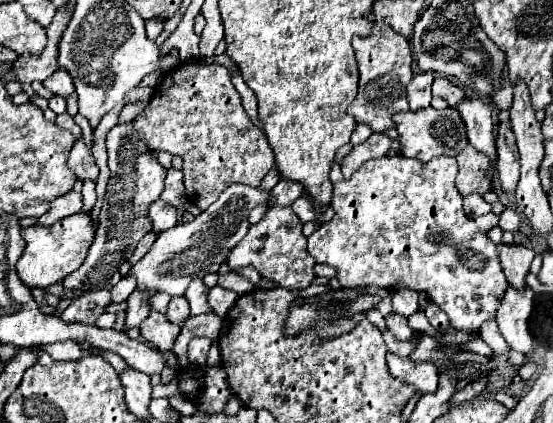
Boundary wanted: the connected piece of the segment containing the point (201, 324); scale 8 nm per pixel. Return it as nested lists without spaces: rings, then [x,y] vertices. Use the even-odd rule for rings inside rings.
[[[202,313],[202,315],[190,315],[184,325],[182,325],[182,331],[174,343],[174,353],[178,355],[180,359],[180,365],[182,367],[188,367],[190,361],[186,359],[186,345],[192,337],[196,335],[204,335],[204,337],[218,337],[220,335],[220,329],[222,329],[222,319],[216,315],[216,313]]]

